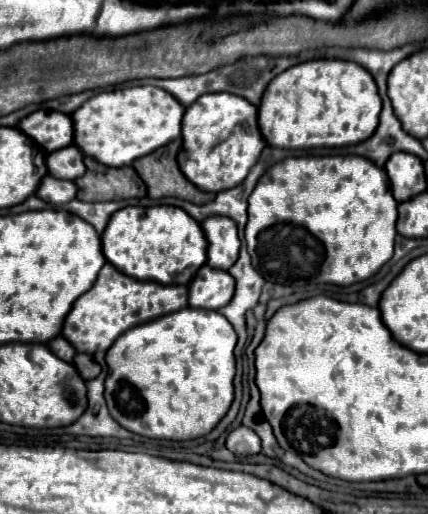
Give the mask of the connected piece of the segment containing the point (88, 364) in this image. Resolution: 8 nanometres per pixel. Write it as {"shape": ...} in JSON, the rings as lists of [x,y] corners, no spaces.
{"shape":[[[77,354],[75,356],[75,366],[77,366],[83,380],[91,380],[101,372],[101,366],[93,360],[91,354]]]}

